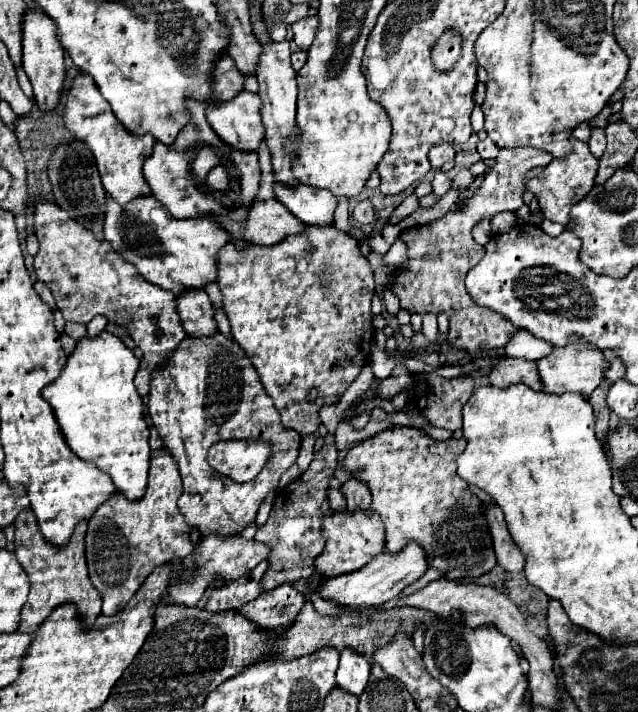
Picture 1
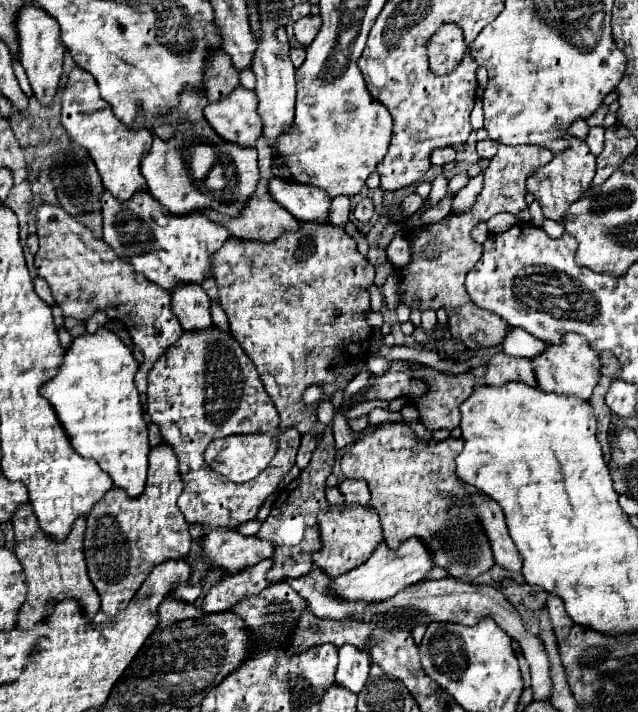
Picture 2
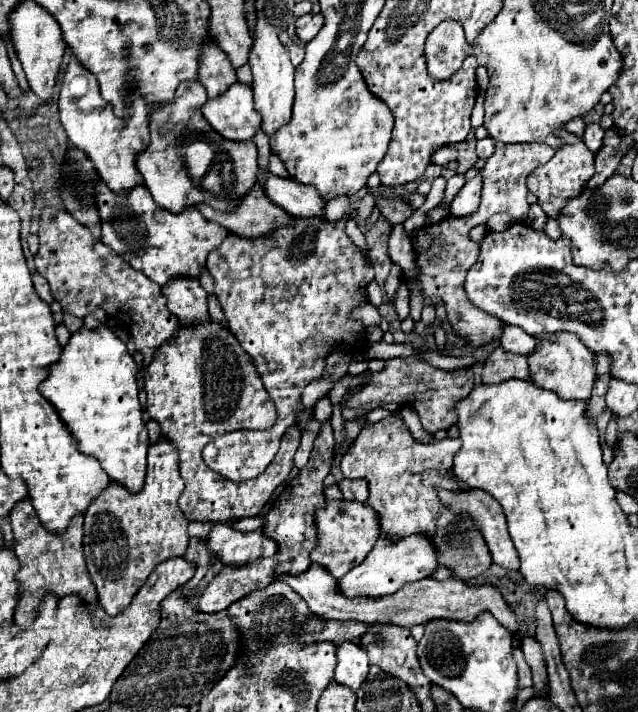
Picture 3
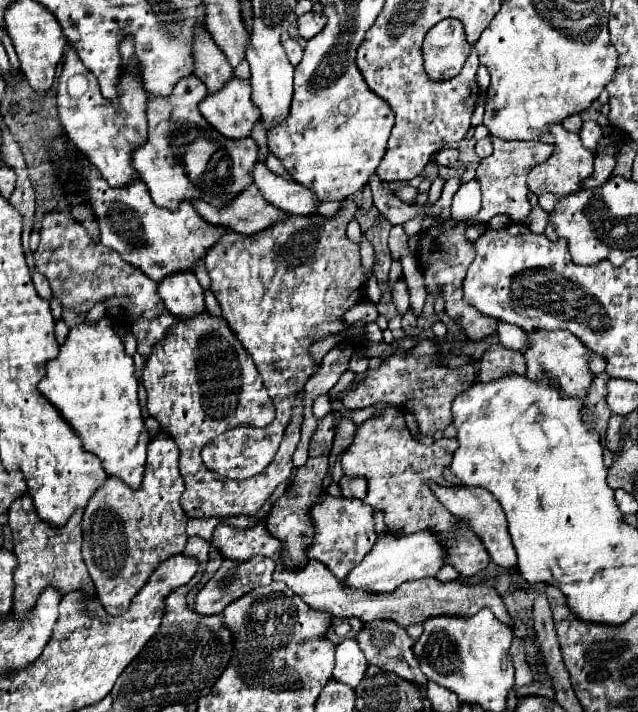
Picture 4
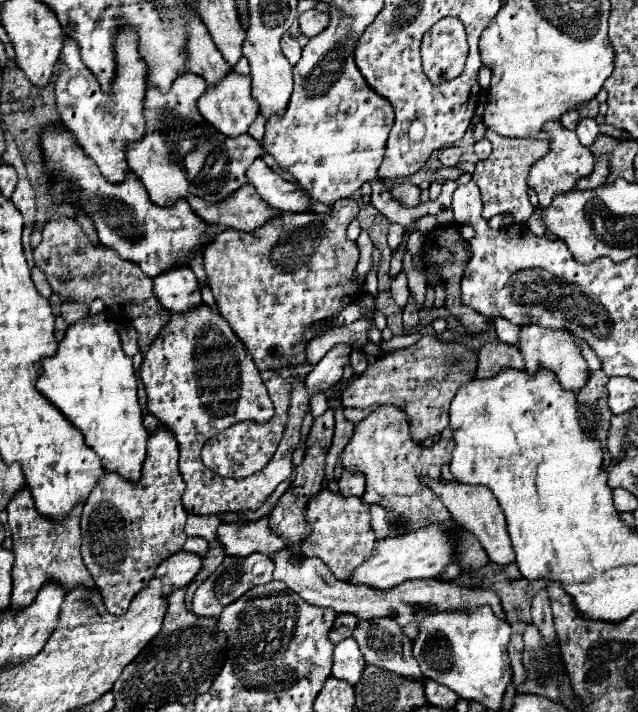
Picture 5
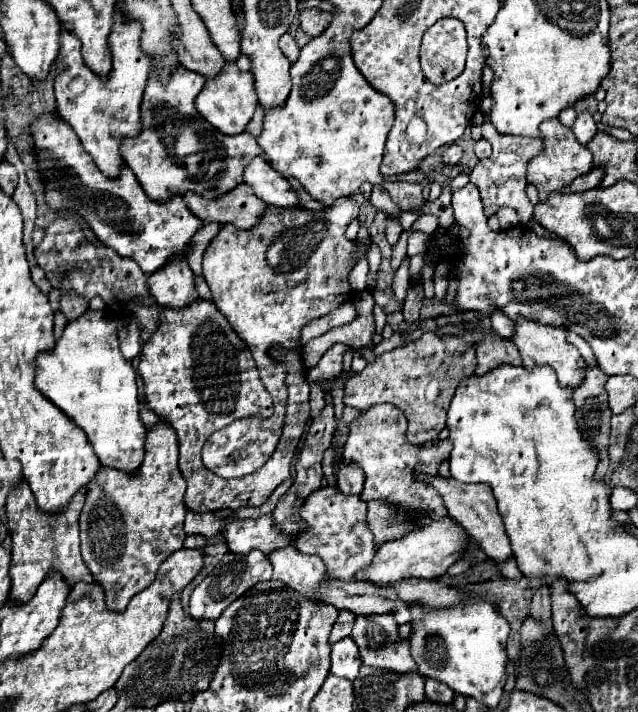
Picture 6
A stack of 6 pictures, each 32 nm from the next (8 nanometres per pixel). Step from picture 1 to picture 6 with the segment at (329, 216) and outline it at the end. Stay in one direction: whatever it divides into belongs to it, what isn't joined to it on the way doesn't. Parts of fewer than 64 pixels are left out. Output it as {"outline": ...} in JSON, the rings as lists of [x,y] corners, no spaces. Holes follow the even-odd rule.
{"outline":[[[256,156],[244,168],[244,182],[252,186],[256,196],[262,198],[268,206],[302,208],[292,184],[286,178],[282,178],[270,164],[266,164],[260,156]]]}

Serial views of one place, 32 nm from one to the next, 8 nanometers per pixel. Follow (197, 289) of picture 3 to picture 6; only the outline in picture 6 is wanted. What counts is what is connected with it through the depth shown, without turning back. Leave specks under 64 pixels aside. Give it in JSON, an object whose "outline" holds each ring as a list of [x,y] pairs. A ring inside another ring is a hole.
{"outline":[[[182,256],[172,258],[164,268],[148,276],[150,292],[160,306],[186,308],[200,296],[194,288],[194,272]]]}

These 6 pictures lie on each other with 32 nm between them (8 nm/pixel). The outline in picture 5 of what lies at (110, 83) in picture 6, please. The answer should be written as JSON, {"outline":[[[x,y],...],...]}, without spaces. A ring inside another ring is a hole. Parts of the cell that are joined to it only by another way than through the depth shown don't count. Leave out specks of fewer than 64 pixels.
{"outline":[[[132,28],[120,30],[114,42],[116,48],[116,78],[112,82],[112,94],[102,94],[96,76],[82,64],[80,50],[72,38],[64,40],[64,48],[58,60],[60,72],[56,80],[56,106],[60,112],[60,120],[64,128],[74,136],[76,144],[90,156],[100,168],[102,176],[108,182],[120,182],[130,172],[126,162],[126,148],[130,142],[142,140],[146,132],[144,120],[144,92],[146,92],[146,68],[144,60],[138,54],[136,32]],[[78,80],[86,80],[86,86],[78,84]],[[70,82],[76,82],[74,90],[70,90]]]}

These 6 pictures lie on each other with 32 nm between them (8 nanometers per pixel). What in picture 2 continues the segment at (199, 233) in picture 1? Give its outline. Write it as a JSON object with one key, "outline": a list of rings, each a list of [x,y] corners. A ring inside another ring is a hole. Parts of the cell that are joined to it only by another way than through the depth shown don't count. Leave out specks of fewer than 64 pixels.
{"outline":[[[104,190],[102,204],[104,242],[108,242],[122,260],[128,260],[136,272],[144,274],[150,282],[168,290],[172,284],[180,284],[180,280],[202,284],[206,278],[214,276],[210,256],[230,238],[230,232],[224,226],[208,220],[200,212],[188,216],[168,214],[168,224],[158,226],[150,214],[158,210],[160,204],[148,192],[138,192],[128,202],[118,202]]]}

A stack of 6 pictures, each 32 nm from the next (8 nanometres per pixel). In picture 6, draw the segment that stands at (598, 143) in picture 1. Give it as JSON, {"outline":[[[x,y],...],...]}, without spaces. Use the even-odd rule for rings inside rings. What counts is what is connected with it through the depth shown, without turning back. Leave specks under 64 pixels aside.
{"outline":[[[580,112],[580,114],[578,114],[578,118],[576,118],[576,122],[574,122],[572,132],[576,134],[578,142],[586,146],[586,144],[588,144],[588,142],[590,142],[590,140],[596,136],[598,126],[596,126],[594,118],[592,118],[588,112]]]}

